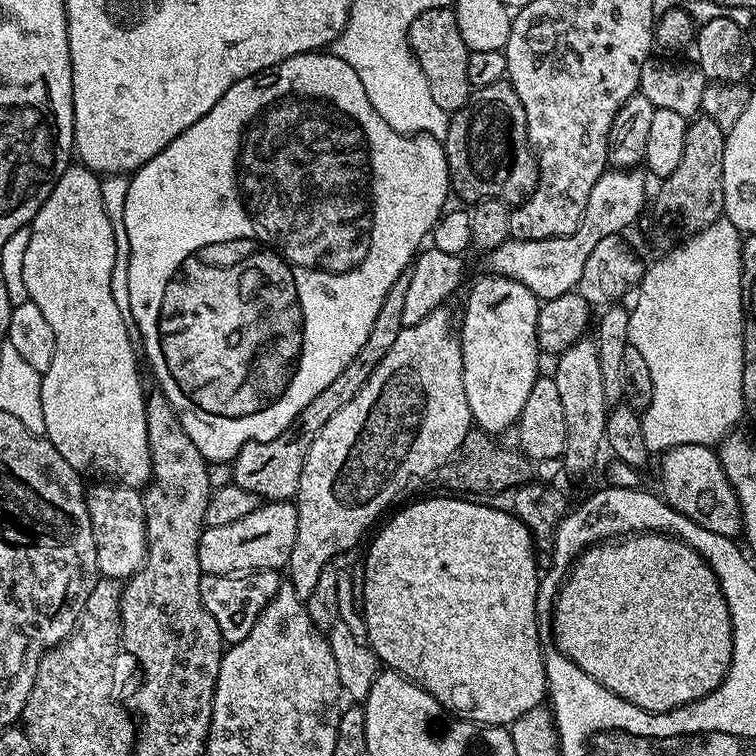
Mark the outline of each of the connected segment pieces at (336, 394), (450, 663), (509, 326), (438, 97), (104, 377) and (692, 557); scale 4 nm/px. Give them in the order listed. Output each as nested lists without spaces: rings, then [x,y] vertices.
[[[411,271],[403,272],[394,286],[386,290],[386,298],[382,298],[382,306],[378,309],[378,318],[374,318],[374,326],[370,326],[370,334],[366,342],[362,342],[362,350],[358,350],[358,354],[350,358],[346,370],[342,370],[342,374],[338,374],[338,378],[334,378],[334,382],[330,382],[330,386],[326,386],[326,390],[322,390],[322,394],[318,394],[318,398],[314,398],[310,406],[301,410],[294,422],[290,422],[290,426],[286,426],[286,430],[278,434],[278,438],[270,438],[266,442],[252,440],[242,446],[242,450],[230,464],[231,479],[242,486],[242,490],[250,490],[264,502],[288,502],[295,497],[298,482],[302,478],[302,466],[314,438],[318,438],[322,426],[326,426],[326,422],[330,422],[330,418],[334,418],[334,414],[338,414],[338,410],[342,410],[342,406],[346,406],[346,402],[350,402],[350,398],[354,398],[358,390],[362,390],[370,374],[374,374],[378,362],[386,358],[386,350],[394,346],[398,334],[406,327],[402,322],[402,309],[406,303],[411,277]]]
[[[443,495],[406,505],[401,512],[394,513],[392,517],[389,515],[383,521],[384,529],[376,537],[371,537],[372,545],[364,556],[364,584],[362,580],[362,611],[368,631],[366,643],[376,653],[376,659],[381,665],[412,680],[419,688],[425,688],[445,710],[459,719],[485,726],[511,726],[518,717],[526,714],[526,710],[534,710],[545,703],[548,687],[548,679],[544,677],[544,652],[540,648],[540,636],[536,633],[536,595],[542,592],[542,572],[536,569],[538,552],[534,547],[534,536],[511,512],[491,508],[487,502],[477,502],[472,498]]]
[[[484,274],[484,277],[473,286],[472,293],[468,296],[468,305],[464,308],[464,325],[461,328],[459,325],[458,335],[460,337],[460,349],[462,350],[462,382],[466,386],[466,402],[470,402],[470,414],[477,429],[483,429],[489,434],[500,434],[496,432],[504,432],[511,424],[513,427],[519,421],[522,414],[522,406],[526,406],[526,398],[530,398],[530,390],[534,386],[538,373],[541,371],[540,359],[542,359],[542,353],[536,343],[536,326],[538,324],[540,305],[541,301],[536,299],[536,295],[526,286],[522,286],[522,282],[514,282],[514,278]]]
[[[427,8],[414,22],[408,31],[408,44],[412,48],[412,56],[422,66],[422,74],[426,74],[426,82],[430,82],[430,95],[442,110],[449,114],[457,112],[466,103],[470,95],[470,85],[467,80],[467,60],[470,53],[466,42],[462,40],[458,30],[458,20],[452,8]]]
[[[79,162],[73,163],[58,178],[46,202],[42,202],[38,214],[32,219],[22,277],[30,303],[42,310],[56,339],[54,362],[50,362],[50,370],[42,373],[40,378],[42,418],[46,418],[44,436],[77,472],[101,472],[104,475],[101,477],[109,481],[140,490],[152,478],[144,409],[146,388],[140,385],[140,372],[136,369],[138,352],[132,349],[134,336],[129,321],[126,313],[118,310],[110,291],[110,278],[114,274],[114,226],[110,226],[110,218],[104,209],[100,181],[97,173]]]
[[[642,532],[585,547],[576,557],[572,567],[567,569],[560,592],[554,597],[554,604],[556,604],[555,647],[565,652],[586,674],[590,674],[590,678],[606,686],[606,690],[618,694],[626,702],[647,712],[673,712],[675,708],[681,708],[684,704],[701,700],[723,682],[728,667],[732,665],[732,619],[726,606],[726,598],[722,594],[722,586],[718,586],[718,578],[714,570],[710,570],[707,562],[686,541],[675,534]]]

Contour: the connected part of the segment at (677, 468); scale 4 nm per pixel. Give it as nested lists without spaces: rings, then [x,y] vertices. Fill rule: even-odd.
[[[707,444],[678,446],[663,453],[659,460],[660,484],[664,487],[662,495],[668,505],[698,522],[698,526],[714,530],[714,534],[736,538],[743,533],[744,519],[738,494],[734,486],[730,486],[730,478],[726,478],[726,470],[715,447]]]

